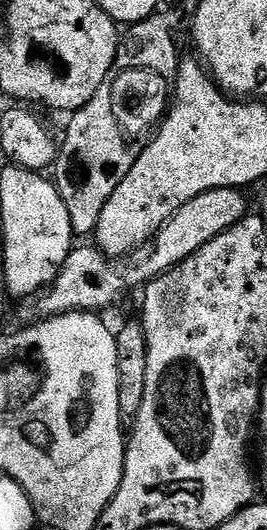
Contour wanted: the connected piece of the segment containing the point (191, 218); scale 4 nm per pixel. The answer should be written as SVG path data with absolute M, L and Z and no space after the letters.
M219 187L194 197L194 201L186 201L186 205L182 205L182 209L178 209L178 213L174 213L166 225L162 225L147 248L149 251L145 259L128 257L123 261L113 261L95 245L73 246L51 287L19 300L20 308L16 311L17 317L21 319L19 322L24 325L40 323L52 315L70 311L103 312L103 307L118 302L131 287L143 288L159 275L165 275L172 267L186 261L186 257L198 253L202 245L226 233L226 229L238 225L238 221L242 221L250 211L248 199L244 195L247 194L243 190L234 187Z

